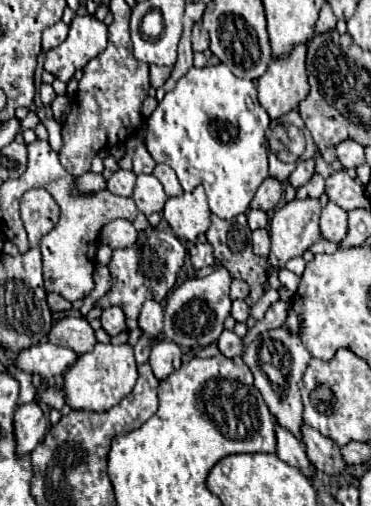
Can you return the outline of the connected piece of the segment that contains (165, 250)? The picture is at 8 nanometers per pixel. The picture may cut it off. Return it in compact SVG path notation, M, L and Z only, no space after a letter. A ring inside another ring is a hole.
M147 228L139 232L139 238L133 246L123 250L113 250L113 258L109 262L113 288L107 292L105 298L101 298L97 308L107 308L117 304L121 306L127 318L137 318L143 302L151 298L163 302L165 296L173 290L183 260L185 260L185 246L175 238L173 232L159 232L155 228ZM131 278L133 278L133 286L131 286Z

